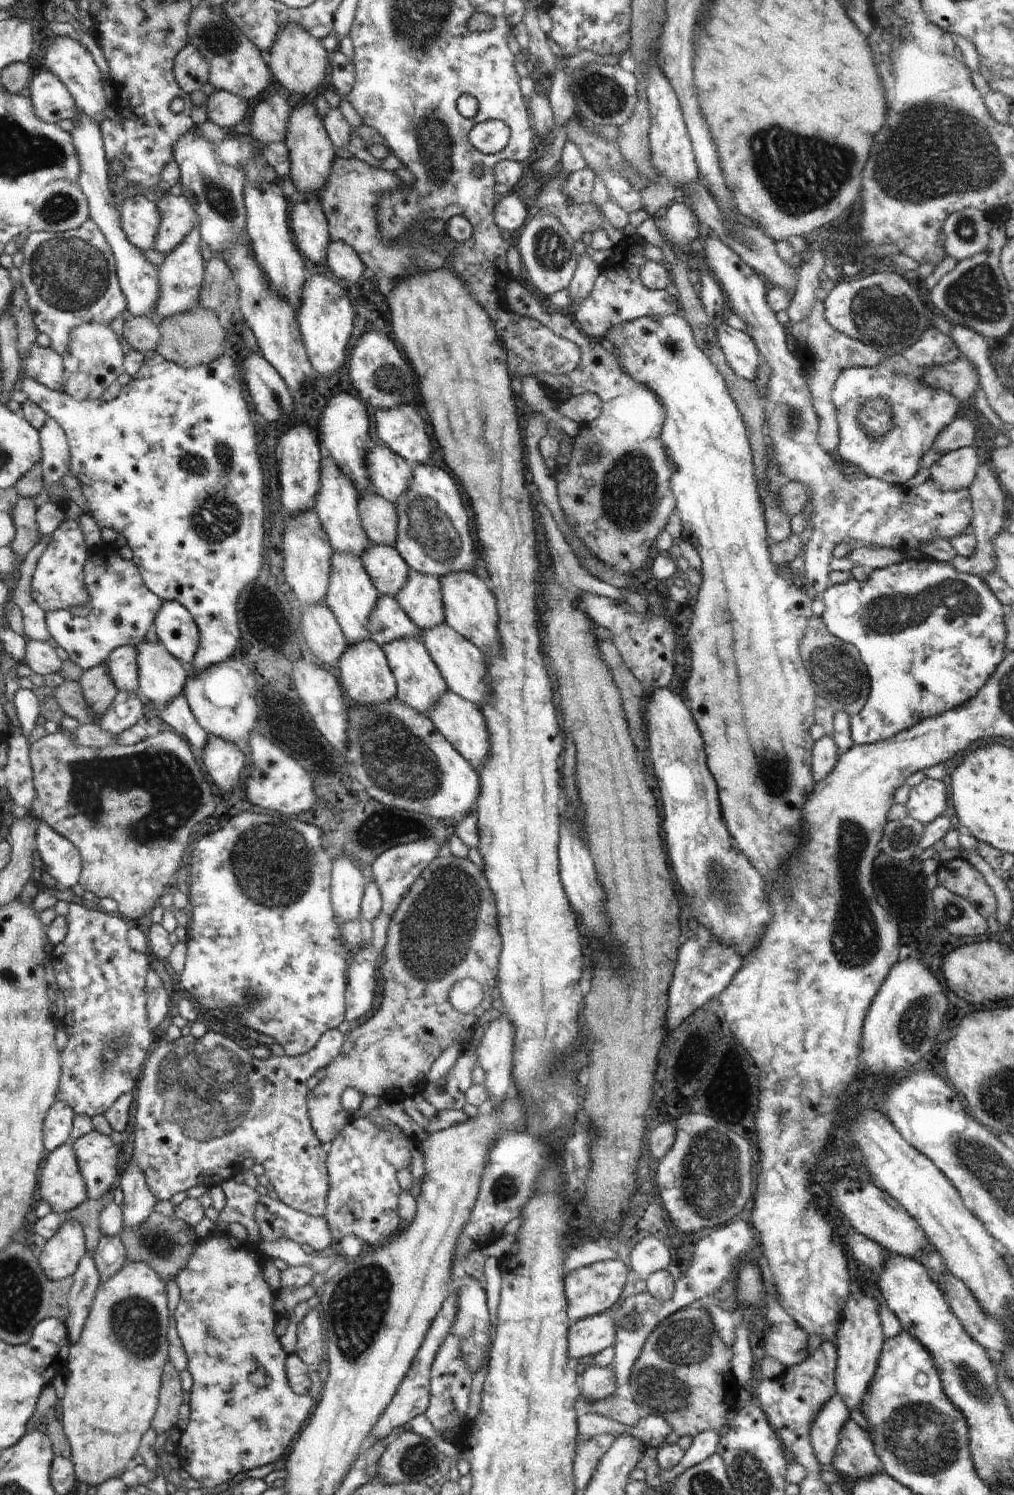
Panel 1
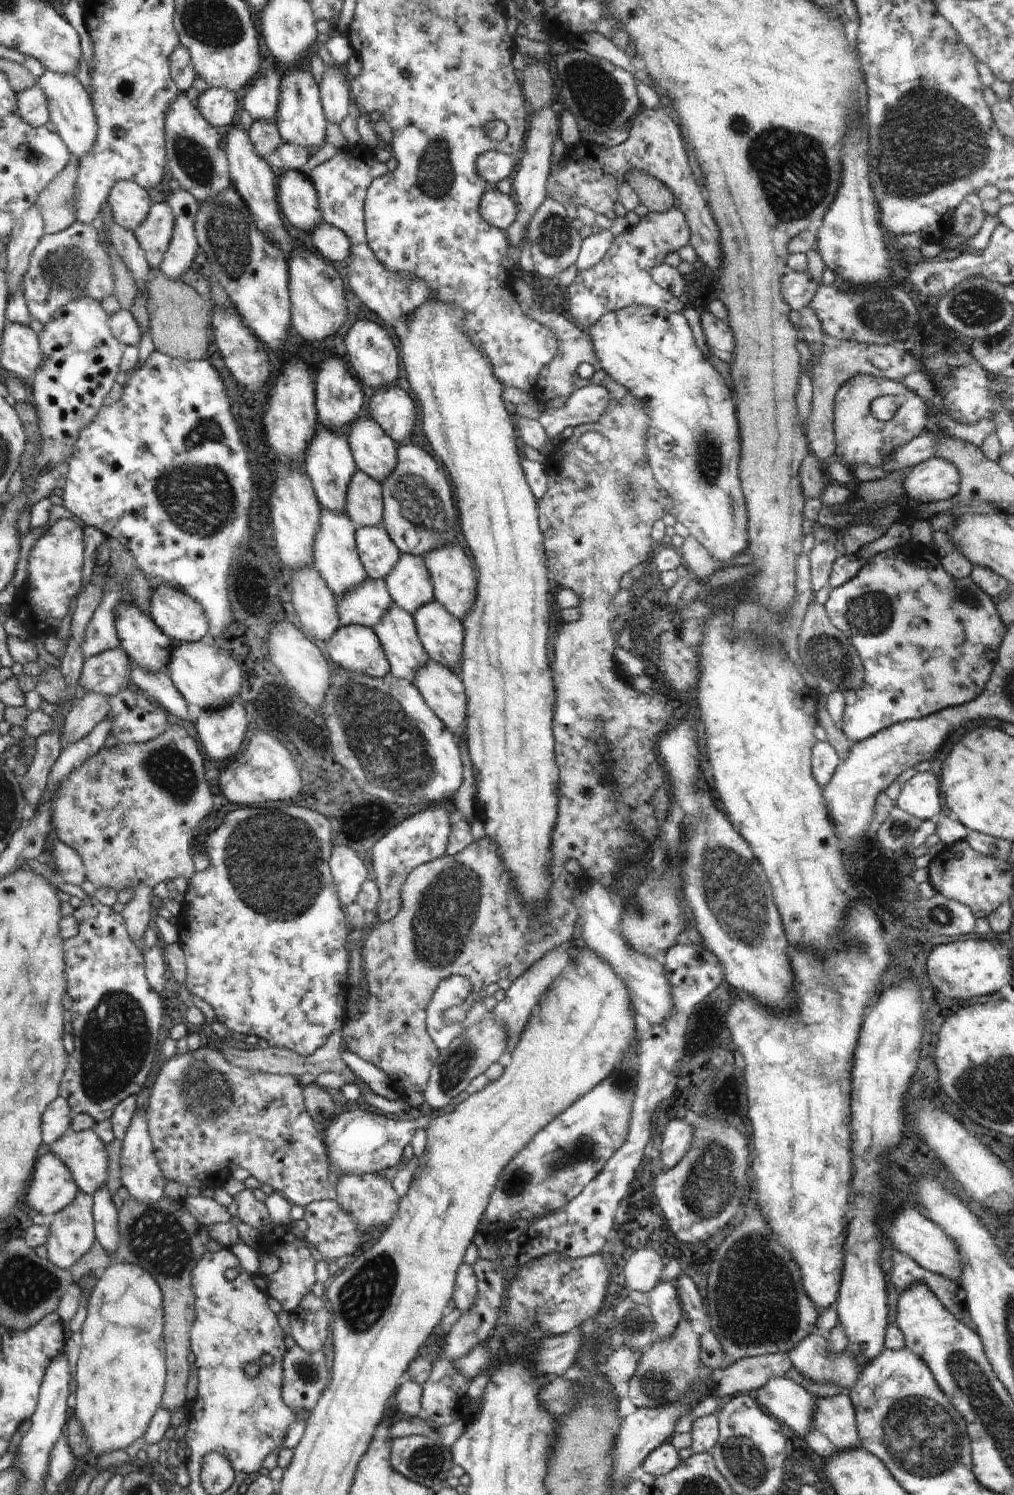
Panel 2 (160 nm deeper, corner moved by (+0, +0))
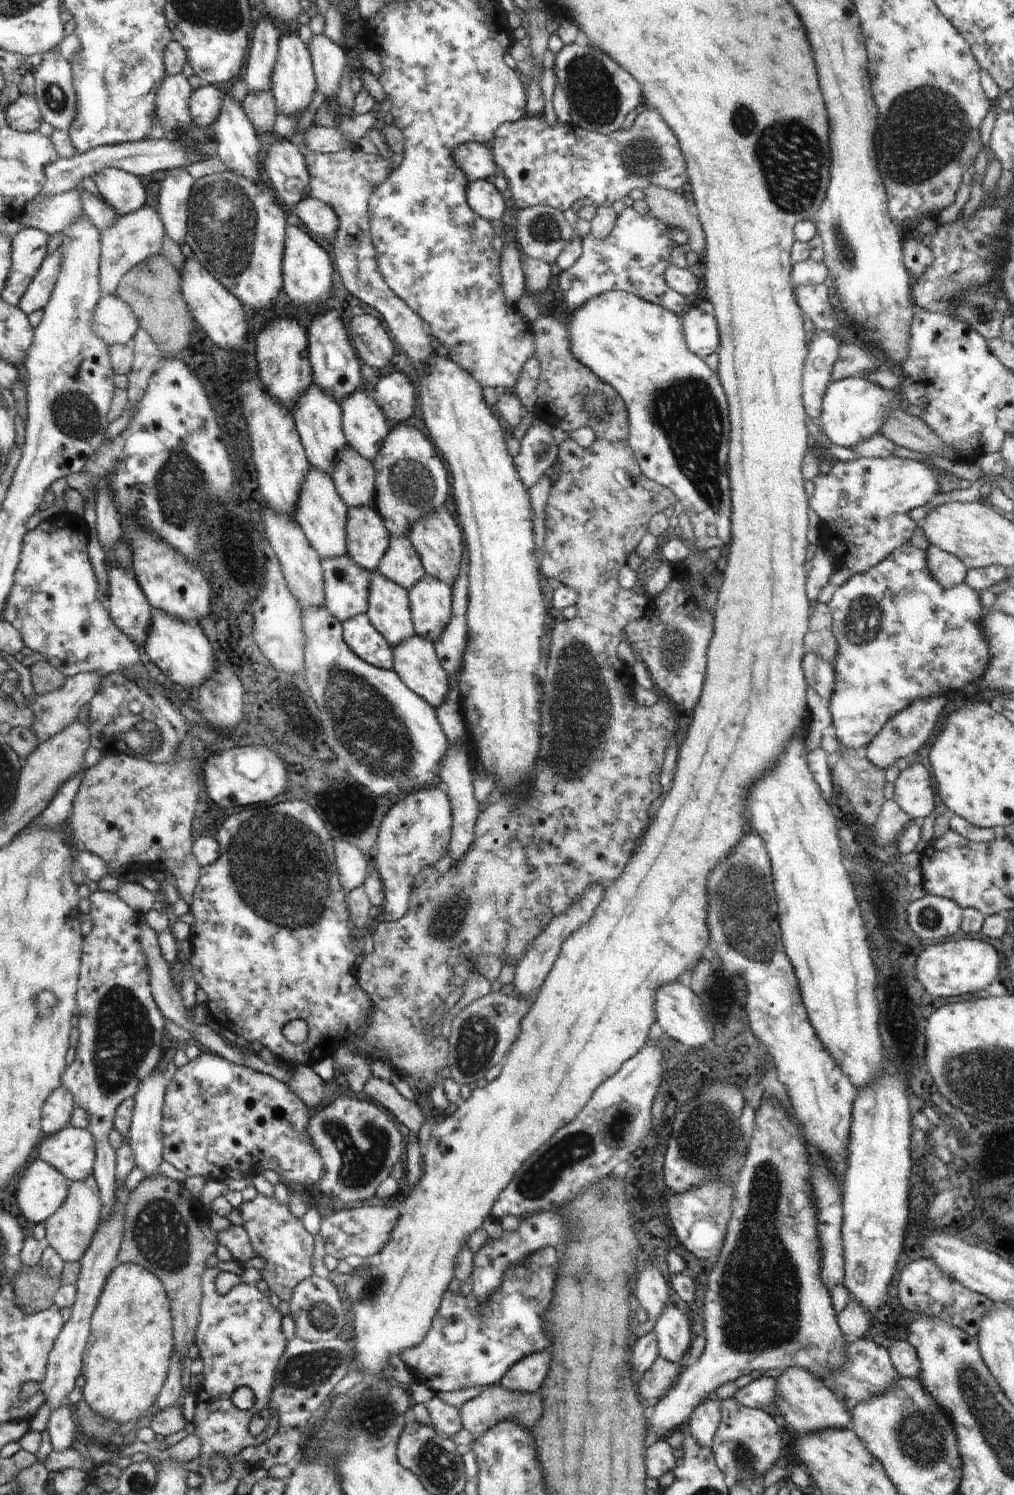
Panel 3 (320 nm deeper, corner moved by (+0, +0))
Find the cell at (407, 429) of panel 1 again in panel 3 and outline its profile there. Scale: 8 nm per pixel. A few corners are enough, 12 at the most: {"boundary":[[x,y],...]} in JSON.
{"boundary":[[404,372],[386,374],[372,400],[390,426],[416,408],[416,392]]}

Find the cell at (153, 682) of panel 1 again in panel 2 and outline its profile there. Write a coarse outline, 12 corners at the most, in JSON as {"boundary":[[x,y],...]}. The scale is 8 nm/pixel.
{"boundary":[[136,603],[114,607],[119,646],[166,671],[171,640]]}

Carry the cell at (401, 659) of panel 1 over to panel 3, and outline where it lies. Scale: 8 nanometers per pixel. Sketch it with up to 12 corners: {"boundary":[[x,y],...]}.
{"boundary":[[370,572],[366,616],[392,648],[416,636],[408,592]]}

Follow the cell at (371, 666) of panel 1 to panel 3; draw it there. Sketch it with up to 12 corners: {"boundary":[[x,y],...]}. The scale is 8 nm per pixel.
{"boundary":[[366,614],[341,624],[344,644],[360,660],[393,670],[393,648]]}

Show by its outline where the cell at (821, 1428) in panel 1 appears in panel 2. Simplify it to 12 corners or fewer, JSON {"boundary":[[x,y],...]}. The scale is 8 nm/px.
{"boundary":[[784,1376],[758,1388],[764,1411],[805,1438],[814,1397]]}

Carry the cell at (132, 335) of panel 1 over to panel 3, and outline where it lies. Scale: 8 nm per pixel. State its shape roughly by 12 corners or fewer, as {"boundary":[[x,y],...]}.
{"boundary":[[104,295],[94,334],[108,346],[131,345],[139,325],[130,306]]}

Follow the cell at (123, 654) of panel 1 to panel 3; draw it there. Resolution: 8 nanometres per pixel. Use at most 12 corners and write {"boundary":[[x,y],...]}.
{"boundary":[[98,670],[68,677],[60,690],[36,695],[39,743],[77,720],[100,690]]}

